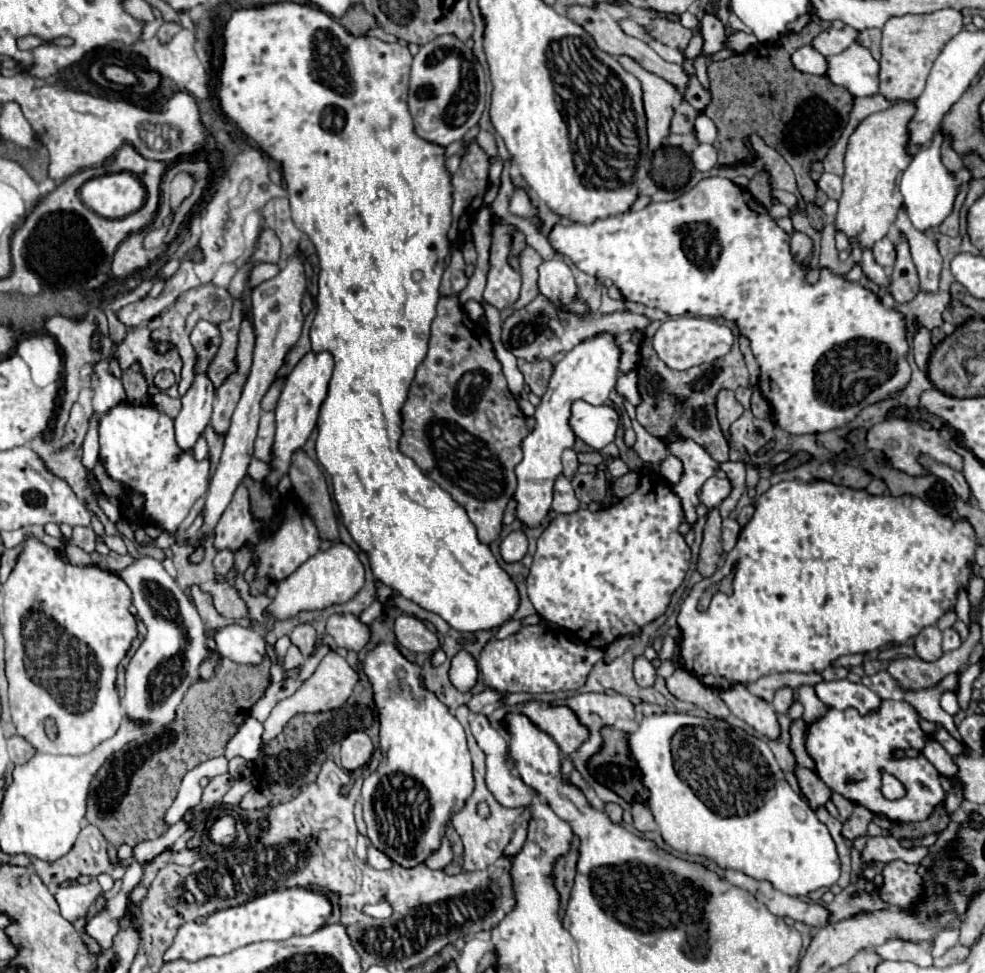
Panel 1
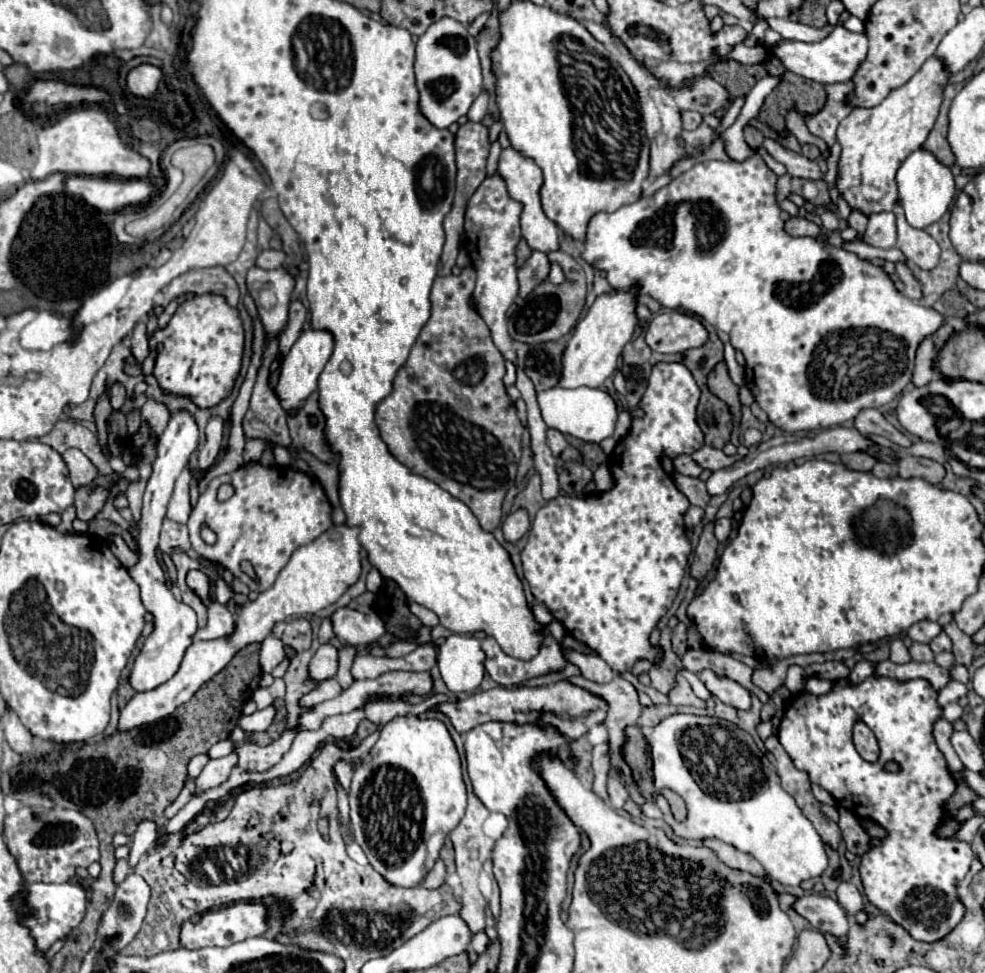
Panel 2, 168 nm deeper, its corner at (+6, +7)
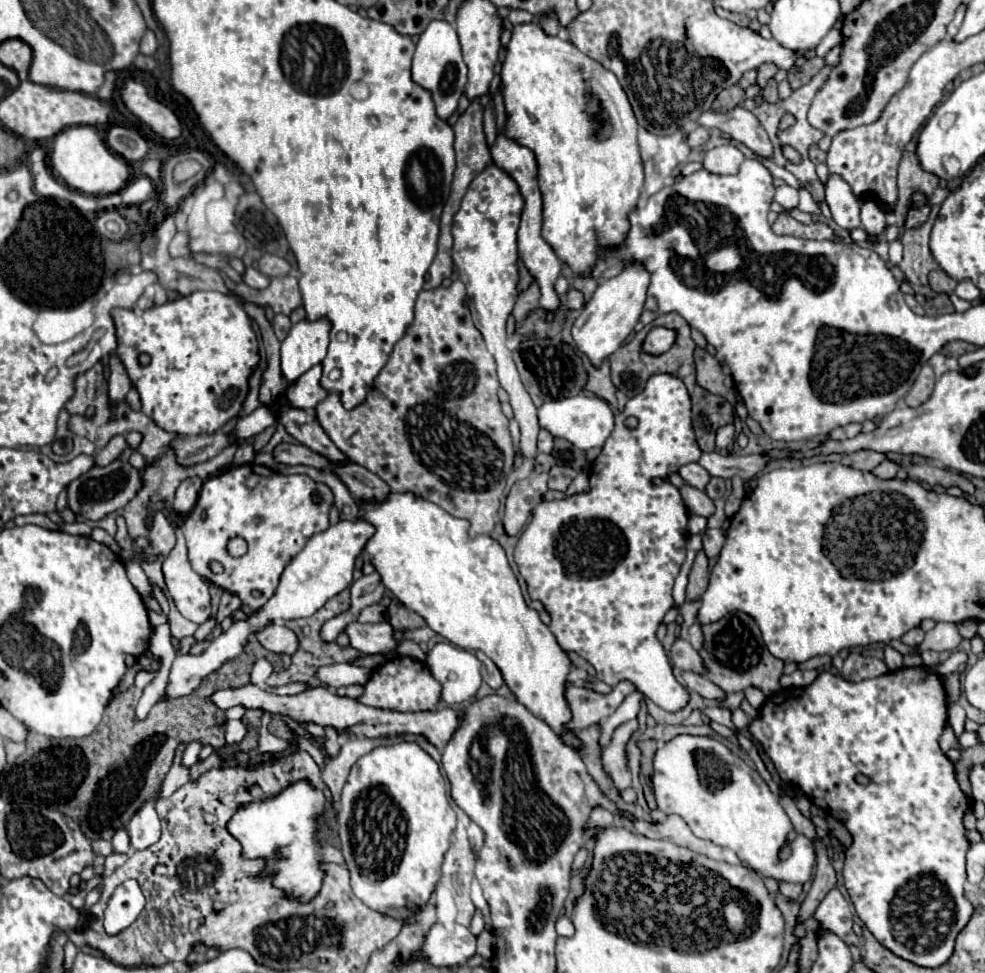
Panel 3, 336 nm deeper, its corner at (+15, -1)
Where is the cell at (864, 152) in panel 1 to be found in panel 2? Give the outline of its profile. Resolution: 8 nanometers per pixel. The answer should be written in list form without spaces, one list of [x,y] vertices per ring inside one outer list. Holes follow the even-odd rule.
[[[937,55],[929,57],[923,67],[899,89],[893,89],[885,101],[871,109],[853,109],[837,129],[837,141],[843,151],[839,157],[837,189],[847,199],[851,209],[861,209],[865,215],[891,211],[899,199],[895,173],[897,167],[921,147],[939,115],[943,91],[949,83],[949,71]]]

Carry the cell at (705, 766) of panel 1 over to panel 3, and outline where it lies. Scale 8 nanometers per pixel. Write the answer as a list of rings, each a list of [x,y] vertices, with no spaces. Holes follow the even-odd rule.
[[[676,735],[666,741],[662,747],[656,749],[654,755],[654,797],[658,809],[666,815],[682,817],[692,833],[700,839],[712,841],[720,847],[732,849],[750,869],[760,873],[762,877],[772,877],[776,881],[786,883],[806,883],[813,876],[816,855],[812,843],[804,835],[796,835],[792,839],[792,853],[788,859],[780,859],[782,847],[788,843],[788,835],[794,831],[788,815],[778,803],[778,797],[766,785],[760,785],[752,777],[752,769],[736,757],[724,743],[714,737],[700,737],[700,735]]]

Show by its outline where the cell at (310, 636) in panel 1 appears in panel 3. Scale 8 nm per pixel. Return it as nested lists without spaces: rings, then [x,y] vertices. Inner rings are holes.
[[[270,623],[268,627],[264,627],[264,631],[260,631],[256,635],[256,639],[262,643],[262,647],[266,647],[268,651],[274,651],[274,653],[294,655],[298,651],[296,633],[282,623]]]

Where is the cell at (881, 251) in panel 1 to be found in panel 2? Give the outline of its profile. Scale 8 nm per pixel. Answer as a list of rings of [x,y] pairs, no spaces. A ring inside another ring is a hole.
[[[881,211],[877,215],[869,215],[869,225],[863,235],[863,241],[873,247],[889,249],[897,241],[895,229],[895,215],[891,211]]]

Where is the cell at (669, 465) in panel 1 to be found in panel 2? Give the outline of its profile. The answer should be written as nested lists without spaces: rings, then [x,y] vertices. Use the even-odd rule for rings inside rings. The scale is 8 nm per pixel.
[[[679,455],[673,463],[675,463],[675,471],[677,471],[677,473],[689,475],[689,477],[699,477],[701,471],[703,471],[703,467],[701,467],[699,463],[695,463],[695,461],[691,459],[691,455]]]

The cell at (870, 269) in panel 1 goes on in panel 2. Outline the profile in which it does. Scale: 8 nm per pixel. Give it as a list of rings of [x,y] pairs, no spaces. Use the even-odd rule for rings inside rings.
[[[851,211],[851,215],[849,215],[849,227],[855,227],[859,231],[859,235],[863,235],[865,227],[867,227],[867,217],[861,215],[861,211]]]

